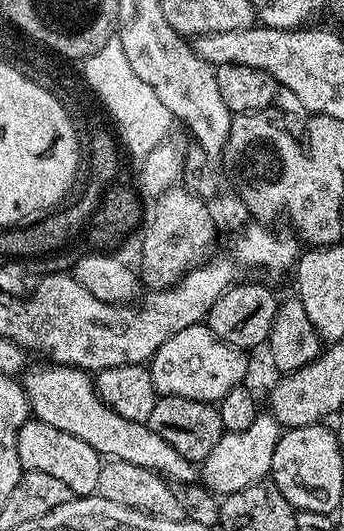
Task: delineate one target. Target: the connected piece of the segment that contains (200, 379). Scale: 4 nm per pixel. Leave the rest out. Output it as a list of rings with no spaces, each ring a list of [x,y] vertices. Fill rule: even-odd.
[[[204,323],[192,324],[185,330],[172,335],[159,348],[149,361],[149,369],[152,374],[152,384],[155,386],[158,395],[177,396],[191,398],[192,400],[208,400],[210,402],[219,402],[230,392],[231,389],[240,387],[249,370],[248,353],[244,349],[231,347],[230,344],[222,342],[217,338],[208,325]]]

